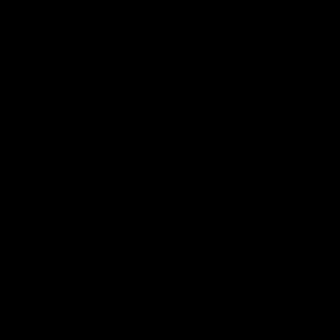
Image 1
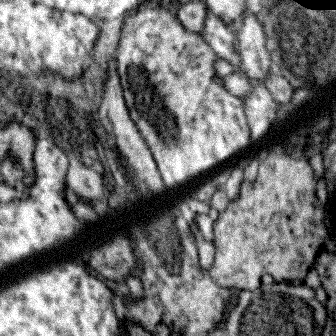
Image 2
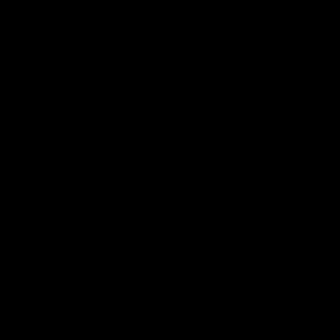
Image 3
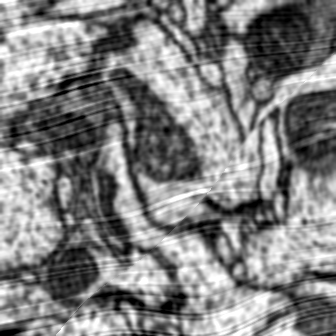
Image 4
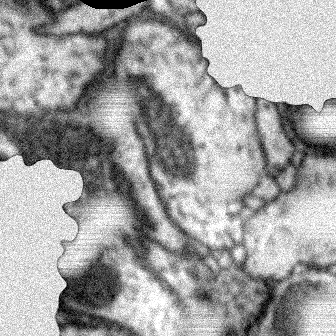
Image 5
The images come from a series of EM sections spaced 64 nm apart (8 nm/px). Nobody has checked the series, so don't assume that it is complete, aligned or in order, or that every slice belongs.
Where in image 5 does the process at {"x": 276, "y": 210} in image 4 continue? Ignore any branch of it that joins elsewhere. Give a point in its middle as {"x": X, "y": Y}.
{"x": 286, "y": 179}

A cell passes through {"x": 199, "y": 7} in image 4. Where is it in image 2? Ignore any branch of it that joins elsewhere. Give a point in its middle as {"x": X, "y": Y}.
{"x": 216, "y": 34}

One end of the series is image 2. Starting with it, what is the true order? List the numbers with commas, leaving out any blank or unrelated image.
2, 5, 4

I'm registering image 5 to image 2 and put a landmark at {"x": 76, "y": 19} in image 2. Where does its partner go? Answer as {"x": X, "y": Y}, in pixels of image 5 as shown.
{"x": 60, "y": 41}

